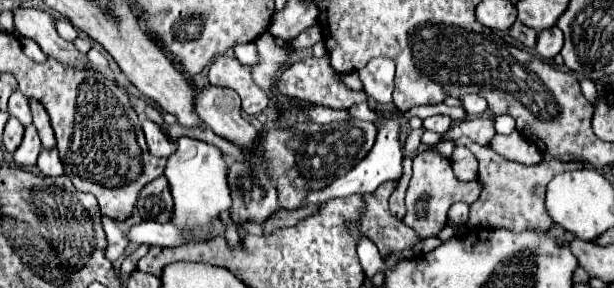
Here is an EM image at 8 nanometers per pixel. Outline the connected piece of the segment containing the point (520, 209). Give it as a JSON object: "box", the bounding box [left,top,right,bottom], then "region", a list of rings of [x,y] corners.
{"box":[455,137,581,233],"region":[[[467,137],[457,139],[455,147],[457,145],[467,147],[477,157],[479,181],[483,181],[481,195],[471,205],[471,217],[467,223],[467,227],[471,227],[471,229],[503,227],[503,229],[509,229],[515,233],[527,231],[527,229],[545,231],[551,223],[551,217],[547,215],[547,209],[545,209],[545,187],[547,187],[547,183],[559,173],[573,171],[573,169],[581,167],[575,161],[559,161],[559,159],[551,159],[551,157],[545,157],[543,163],[537,163],[537,165],[523,165],[523,163],[507,161],[505,157],[497,155],[489,147],[477,145]]]}

